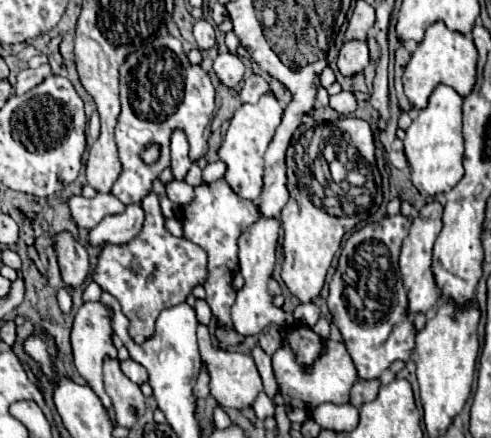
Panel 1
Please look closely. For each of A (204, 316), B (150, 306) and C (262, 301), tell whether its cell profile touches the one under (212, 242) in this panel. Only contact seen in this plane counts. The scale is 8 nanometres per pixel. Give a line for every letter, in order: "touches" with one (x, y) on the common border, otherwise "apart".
A: touches (209, 309)
B: touches (205, 253)
C: touches (238, 245)

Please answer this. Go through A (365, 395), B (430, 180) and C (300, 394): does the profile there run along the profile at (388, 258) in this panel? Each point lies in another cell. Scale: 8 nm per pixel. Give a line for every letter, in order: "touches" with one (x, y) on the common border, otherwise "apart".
A: touches (368, 379)
B: apart
C: touches (351, 359)

